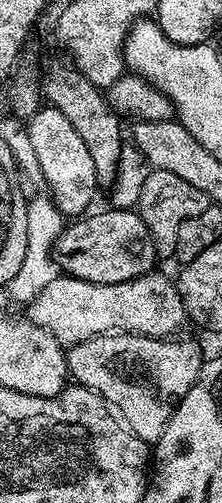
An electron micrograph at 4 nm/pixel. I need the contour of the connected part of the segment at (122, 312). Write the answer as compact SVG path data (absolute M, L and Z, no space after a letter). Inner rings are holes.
M148 273L120 283L90 283L58 277L26 304L25 315L31 322L53 333L64 349L95 335L112 333L165 339L179 333L175 331L188 322L187 310L183 308L176 280L155 274Z

